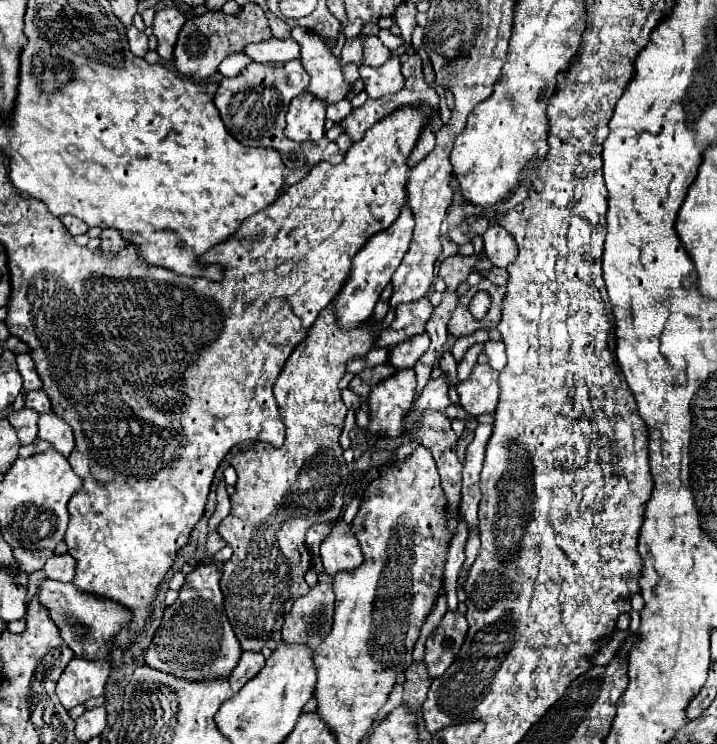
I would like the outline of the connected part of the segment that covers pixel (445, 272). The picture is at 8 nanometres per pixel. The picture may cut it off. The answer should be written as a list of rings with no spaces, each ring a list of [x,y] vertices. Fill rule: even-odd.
[[[484,253],[482,255],[470,255],[470,257],[452,255],[440,263],[438,275],[444,279],[448,291],[456,291],[456,287],[466,281],[466,277],[472,273],[472,269],[484,269],[486,271],[490,267],[492,267],[492,263],[486,259]]]

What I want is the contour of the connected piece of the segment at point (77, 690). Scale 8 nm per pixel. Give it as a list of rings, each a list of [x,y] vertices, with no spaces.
[[[72,659],[56,683],[56,695],[66,709],[72,709],[90,697],[104,695],[108,677],[110,663]]]

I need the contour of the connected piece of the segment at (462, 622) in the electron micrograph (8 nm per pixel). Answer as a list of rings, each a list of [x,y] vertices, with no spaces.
[[[448,611],[440,619],[438,627],[430,633],[426,641],[424,663],[432,679],[440,677],[450,667],[450,663],[454,661],[454,657],[458,655],[464,643],[466,631],[468,631],[468,623],[464,615],[460,611]]]

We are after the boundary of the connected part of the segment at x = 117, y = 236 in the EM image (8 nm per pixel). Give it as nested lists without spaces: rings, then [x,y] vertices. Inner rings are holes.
[[[104,229],[100,239],[102,239],[102,245],[100,245],[102,251],[120,251],[126,245],[126,241],[122,239],[122,233],[116,229]]]

